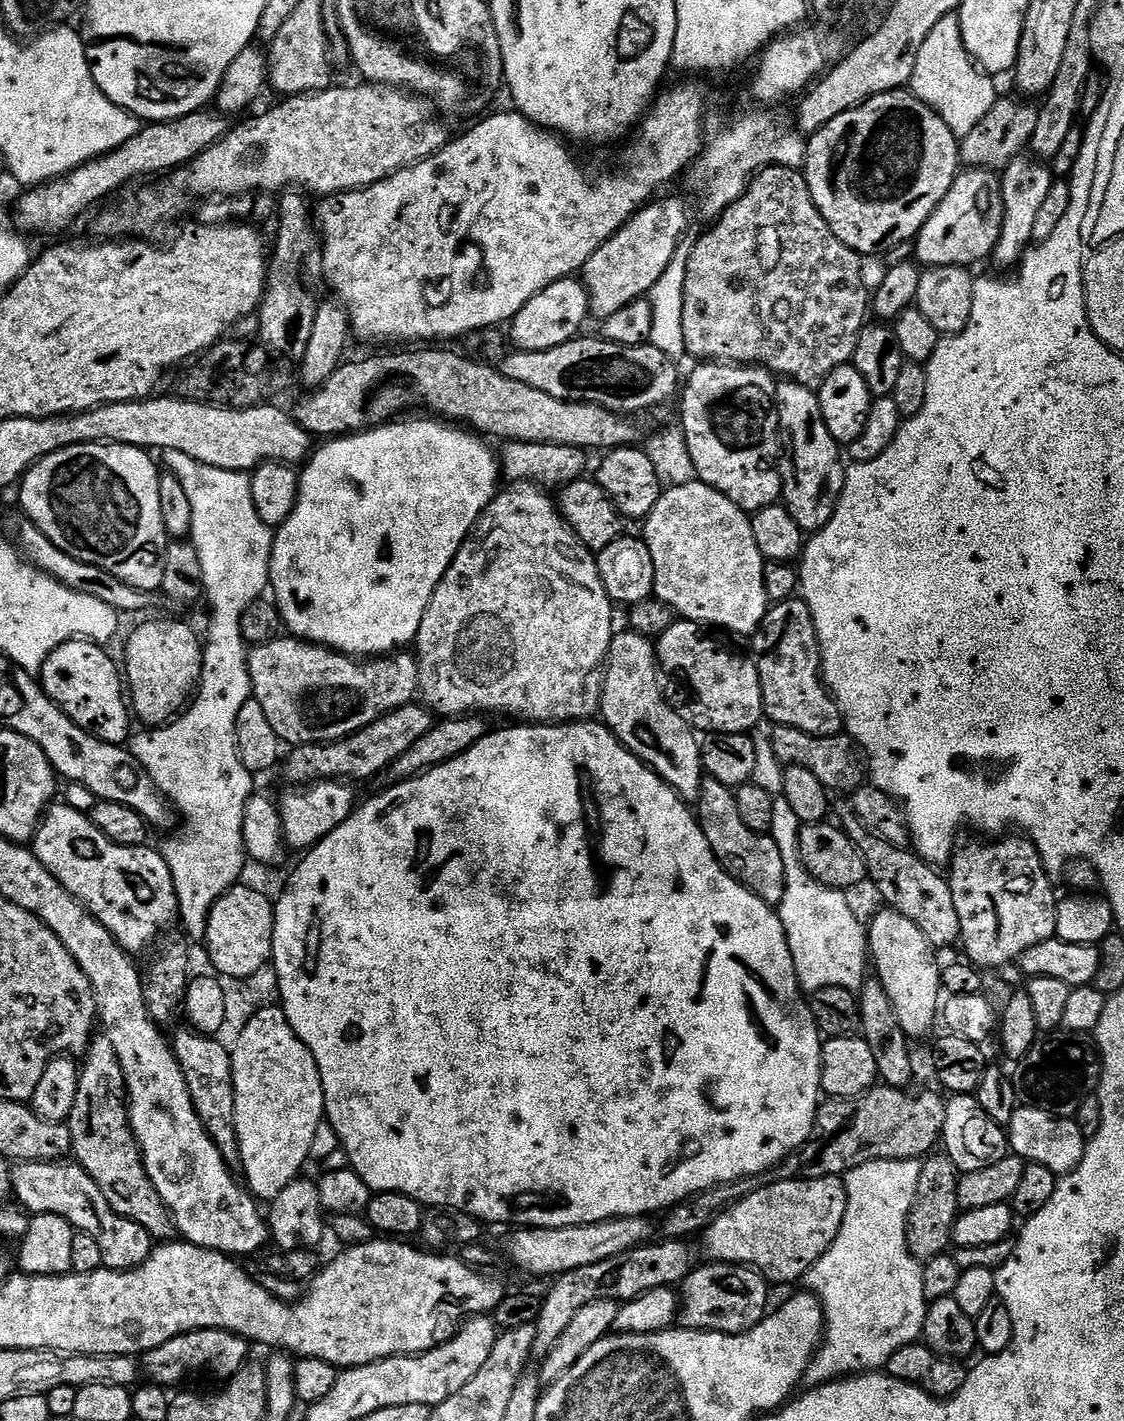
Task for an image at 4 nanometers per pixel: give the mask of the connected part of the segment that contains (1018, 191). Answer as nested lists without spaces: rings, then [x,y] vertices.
[[[1021,154],[1017,156],[1010,166],[1004,169],[999,177],[1000,193],[1002,194],[1002,206],[1004,217],[1002,218],[1002,232],[998,234],[996,248],[990,257],[991,263],[996,263],[1000,268],[1008,268],[1019,265],[1023,260],[1026,249],[1033,243],[1034,221],[1038,210],[1042,207],[1042,201],[1046,194],[1050,194],[1050,186],[1054,182],[1054,175],[1047,163],[1037,162]]]

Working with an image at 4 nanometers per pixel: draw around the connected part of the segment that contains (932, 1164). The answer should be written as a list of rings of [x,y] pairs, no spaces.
[[[932,1154],[920,1165],[920,1177],[918,1178],[918,1190],[916,1191],[916,1201],[912,1204],[912,1213],[908,1215],[908,1253],[912,1259],[921,1262],[945,1255],[952,1244],[952,1224],[958,1215],[958,1205],[956,1203],[956,1182],[958,1170],[954,1162],[949,1160],[947,1155]]]

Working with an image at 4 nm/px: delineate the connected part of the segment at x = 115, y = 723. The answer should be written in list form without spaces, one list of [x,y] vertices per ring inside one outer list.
[[[71,640],[46,658],[38,673],[44,693],[91,736],[111,744],[123,745],[129,739],[130,708],[122,691],[122,672],[105,649],[91,640]]]

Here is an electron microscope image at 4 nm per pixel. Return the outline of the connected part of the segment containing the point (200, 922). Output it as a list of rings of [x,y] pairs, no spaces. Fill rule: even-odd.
[[[163,450],[162,458],[165,464],[163,467],[176,475],[178,482],[182,482],[182,487],[186,490],[186,498],[190,498],[190,542],[198,550],[198,562],[202,562],[204,596],[212,607],[212,621],[208,624],[208,640],[206,636],[202,644],[204,665],[200,668],[200,682],[194,699],[187,705],[186,711],[171,722],[151,730],[140,730],[144,732],[137,736],[135,733],[130,740],[130,751],[137,765],[148,773],[148,777],[173,809],[179,815],[180,812],[184,815],[184,824],[188,829],[181,836],[172,836],[164,845],[159,845],[158,851],[163,856],[176,887],[179,923],[184,923],[183,931],[189,937],[200,938],[208,925],[208,915],[214,902],[218,902],[218,898],[236,887],[243,877],[240,875],[244,872],[244,864],[246,865],[242,814],[246,802],[254,794],[254,776],[246,770],[246,766],[242,766],[236,749],[236,719],[238,710],[242,710],[242,706],[253,699],[253,694],[248,674],[249,649],[242,638],[240,619],[246,606],[261,599],[269,591],[274,532],[264,525],[262,518],[258,518],[258,510],[254,510],[252,482],[248,472],[231,472],[206,466],[190,458],[190,454],[182,454],[182,450]]]

